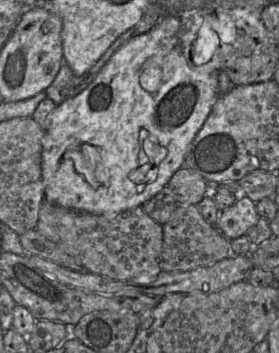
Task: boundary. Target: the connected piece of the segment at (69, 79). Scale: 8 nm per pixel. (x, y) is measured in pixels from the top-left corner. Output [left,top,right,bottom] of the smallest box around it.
[44,32,141,105]

